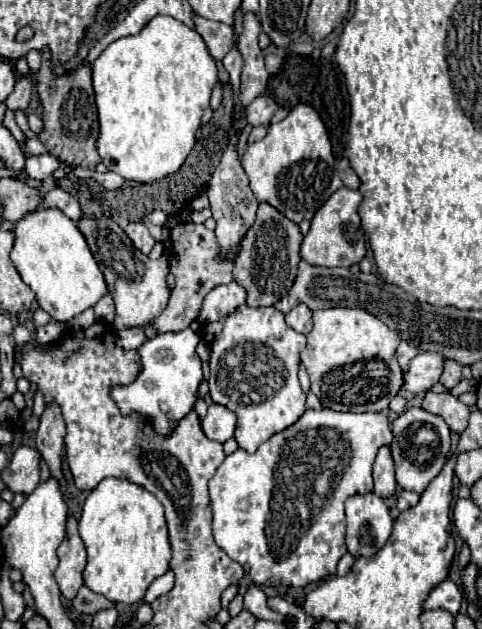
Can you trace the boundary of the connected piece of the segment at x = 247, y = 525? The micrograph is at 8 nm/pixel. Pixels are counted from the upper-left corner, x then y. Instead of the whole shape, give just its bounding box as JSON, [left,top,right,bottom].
[210,410,392,586]

